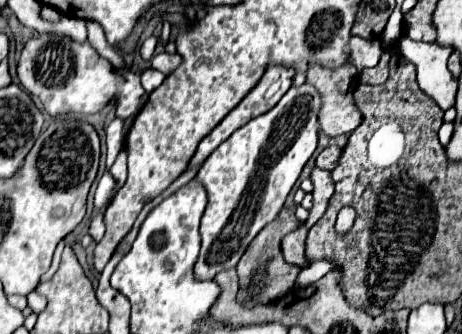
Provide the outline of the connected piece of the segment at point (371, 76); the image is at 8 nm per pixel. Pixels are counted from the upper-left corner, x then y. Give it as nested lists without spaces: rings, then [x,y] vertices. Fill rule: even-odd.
[[[383,52],[379,64],[375,68],[363,68],[359,74],[359,82],[361,84],[383,84],[387,80],[387,62],[389,62],[389,54]]]

